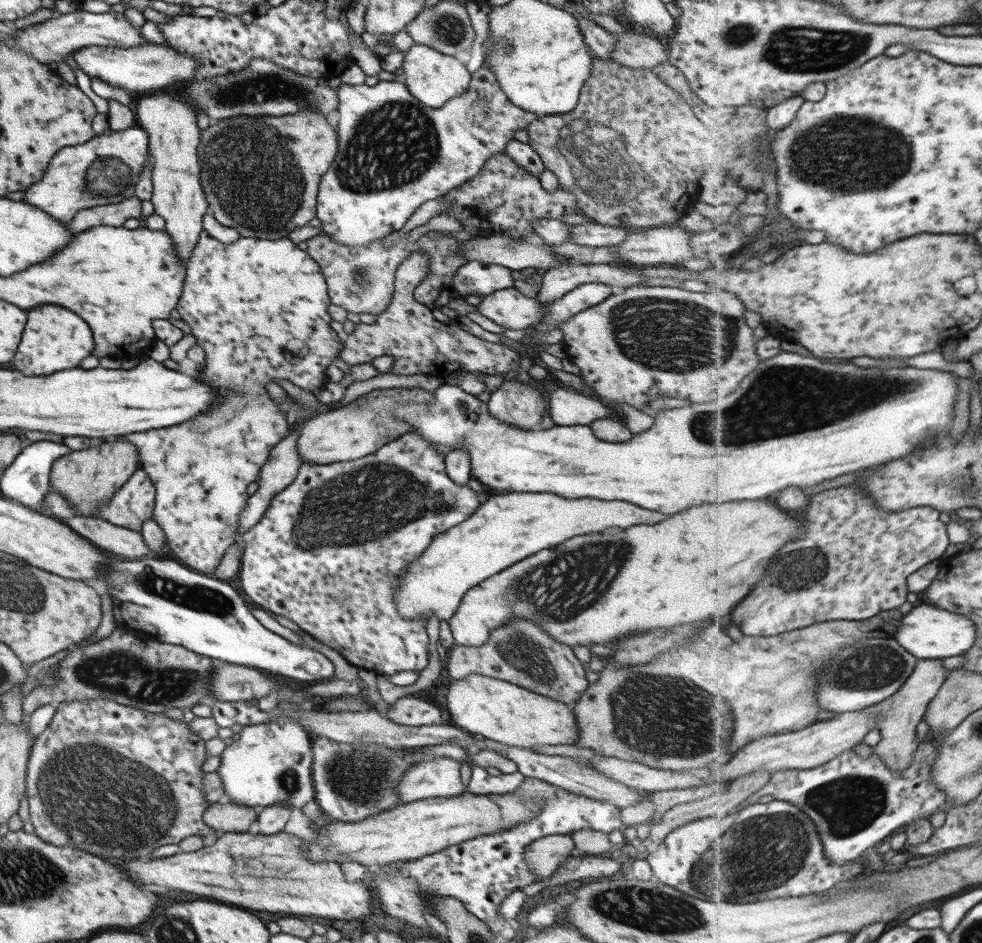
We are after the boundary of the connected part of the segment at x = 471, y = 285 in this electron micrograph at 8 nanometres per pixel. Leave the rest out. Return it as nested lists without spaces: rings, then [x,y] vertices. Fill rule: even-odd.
[[[471,260],[458,268],[453,276],[453,286],[459,292],[459,297],[470,294],[483,297],[495,290],[514,286],[511,271],[499,264],[482,264]]]

